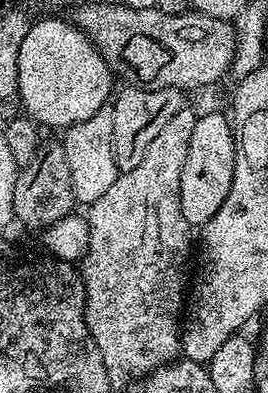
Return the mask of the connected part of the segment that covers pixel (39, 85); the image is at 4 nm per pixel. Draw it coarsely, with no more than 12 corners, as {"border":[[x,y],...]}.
{"border":[[33,21],[18,102],[41,127],[90,120],[114,75],[71,21]]}

